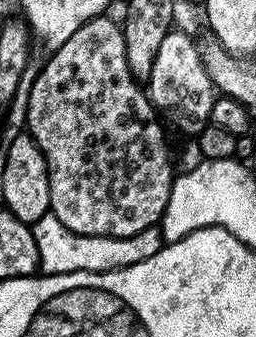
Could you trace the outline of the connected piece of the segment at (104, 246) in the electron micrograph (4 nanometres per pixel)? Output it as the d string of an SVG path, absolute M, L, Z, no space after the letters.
M48 212L41 220L33 223L37 252L39 253L39 270L44 274L68 274L69 272L109 272L120 270L141 260L149 260L164 246L163 232L158 225L137 232L137 236L110 238L109 236L85 236L65 228L57 216Z

